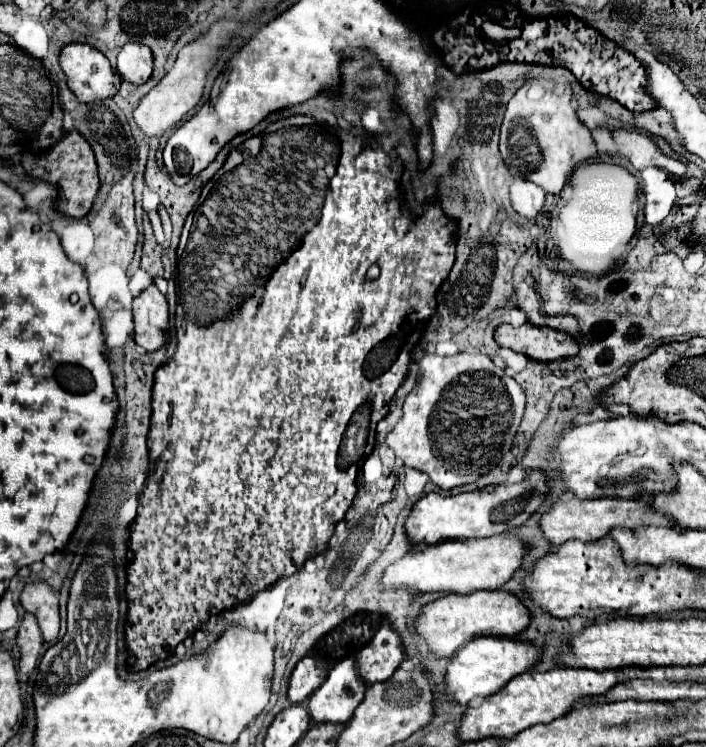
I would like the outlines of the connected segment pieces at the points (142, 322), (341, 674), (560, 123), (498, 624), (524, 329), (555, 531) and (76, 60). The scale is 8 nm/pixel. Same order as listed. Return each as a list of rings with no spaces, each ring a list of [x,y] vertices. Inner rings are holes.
[[[155,284],[143,290],[133,300],[133,340],[147,352],[155,352],[165,344],[165,332],[169,328],[169,308],[165,296]]]
[[[345,658],[331,668],[327,680],[311,694],[307,702],[311,720],[345,724],[361,704],[365,690],[367,684],[361,680],[355,658]]]
[[[529,80],[507,102],[507,110],[503,118],[499,148],[509,172],[513,176],[535,182],[537,186],[541,186],[545,192],[551,194],[561,192],[561,188],[565,186],[567,178],[571,176],[571,172],[579,162],[597,156],[591,130],[577,120],[575,110],[571,108],[571,98],[573,98],[571,86],[565,80],[559,82]],[[515,122],[523,122],[523,126],[531,130],[531,138],[535,138],[535,146],[531,146],[531,150],[523,150],[523,154],[503,154],[503,146],[519,144],[519,142],[507,142],[507,134],[511,134],[511,126],[515,126]]]
[[[479,590],[471,594],[449,594],[423,608],[417,620],[417,632],[427,638],[431,650],[439,656],[453,656],[465,642],[477,636],[515,636],[531,622],[527,606],[505,590]]]
[[[501,324],[495,330],[495,340],[503,348],[511,348],[519,354],[525,354],[527,358],[551,362],[559,358],[571,358],[575,352],[579,352],[577,342],[561,330],[553,330],[549,326],[533,326],[525,324],[519,328],[513,328],[511,324]]]
[[[567,496],[563,502],[553,506],[551,512],[547,512],[541,518],[541,530],[545,538],[559,546],[567,540],[599,540],[607,536],[607,530],[613,530],[615,526],[637,530],[639,526],[675,526],[669,518],[663,518],[661,514],[651,512],[651,506],[643,500],[623,500],[623,498],[599,498],[599,500],[579,500],[575,496]]]
[[[65,44],[59,66],[67,76],[69,90],[81,102],[105,100],[117,94],[121,78],[113,72],[107,56],[89,44]]]

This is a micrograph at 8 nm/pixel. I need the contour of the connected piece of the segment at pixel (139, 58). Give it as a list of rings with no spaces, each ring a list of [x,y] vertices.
[[[127,42],[117,56],[117,70],[125,80],[133,84],[145,84],[153,72],[151,48],[139,42]]]

